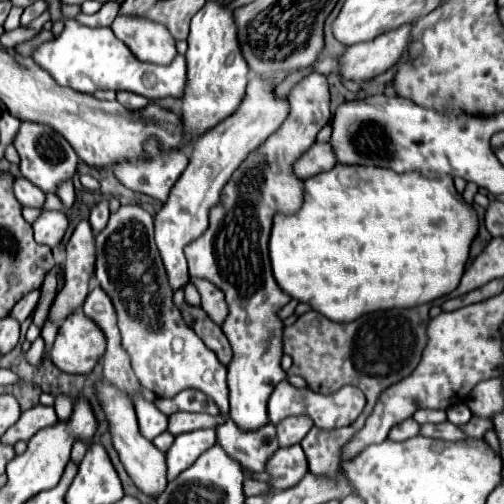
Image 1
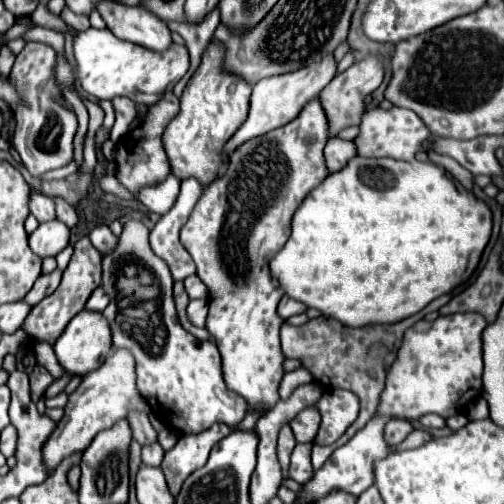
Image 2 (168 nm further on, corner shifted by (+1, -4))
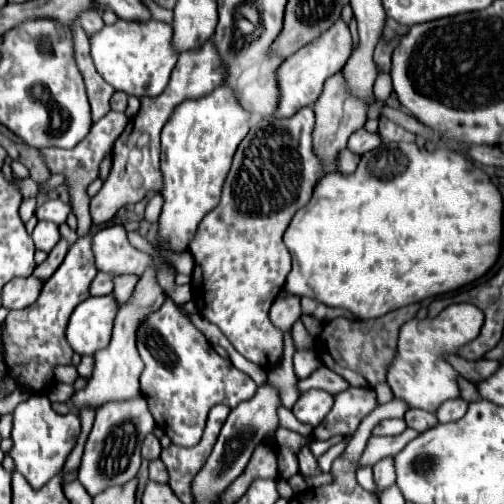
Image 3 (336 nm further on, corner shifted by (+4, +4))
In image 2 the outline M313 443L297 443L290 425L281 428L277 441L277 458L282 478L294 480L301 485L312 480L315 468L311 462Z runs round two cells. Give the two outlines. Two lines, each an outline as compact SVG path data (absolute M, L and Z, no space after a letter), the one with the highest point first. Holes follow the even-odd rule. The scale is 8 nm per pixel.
M285 425L281 428L277 441L277 458L282 469L283 481L289 480L289 469L291 455L294 448L297 446L297 440L290 425Z
M297 443L291 455L290 479L301 485L312 480L316 471L311 462L312 447L313 443Z

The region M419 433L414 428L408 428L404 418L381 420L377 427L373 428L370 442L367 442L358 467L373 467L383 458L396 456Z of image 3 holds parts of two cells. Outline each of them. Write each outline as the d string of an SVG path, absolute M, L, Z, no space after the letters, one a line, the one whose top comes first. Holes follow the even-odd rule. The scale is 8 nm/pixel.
M404 418L381 420L377 427L373 428L372 436L383 437L401 434L408 428Z
M407 428L401 434L392 436L375 437L371 435L370 442L367 442L367 447L365 447L359 460L358 467L365 465L373 467L383 458L396 456L419 433L414 428Z

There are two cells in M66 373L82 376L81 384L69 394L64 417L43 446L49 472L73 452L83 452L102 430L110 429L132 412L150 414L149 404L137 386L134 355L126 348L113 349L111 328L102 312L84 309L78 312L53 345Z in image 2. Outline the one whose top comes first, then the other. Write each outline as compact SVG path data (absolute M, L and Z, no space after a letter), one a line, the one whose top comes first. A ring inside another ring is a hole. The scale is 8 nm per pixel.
M84 309L78 312L61 336L53 345L54 352L60 365L66 369L66 373L78 376L86 376L92 370L100 368L106 357L113 351L111 328L102 312Z
M116 348L109 353L100 368L83 377L81 384L69 394L64 417L43 446L43 457L49 472L73 452L83 452L102 430L110 429L118 420L127 419L132 412L150 414L149 404L137 386L134 355L126 348Z

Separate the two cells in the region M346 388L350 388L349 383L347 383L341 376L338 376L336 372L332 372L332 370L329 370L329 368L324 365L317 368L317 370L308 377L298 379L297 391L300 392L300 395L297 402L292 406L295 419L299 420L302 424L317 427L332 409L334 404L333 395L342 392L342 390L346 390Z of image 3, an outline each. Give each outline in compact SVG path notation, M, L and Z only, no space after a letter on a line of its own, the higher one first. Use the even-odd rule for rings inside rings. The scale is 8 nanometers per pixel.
M324 365L317 368L317 370L308 377L298 379L297 381L297 391L299 391L300 394L312 389L321 389L324 390L324 392L329 392L329 394L334 395L338 392L342 392L342 390L346 390L346 388L350 388L349 383Z
M312 389L299 395L292 406L293 415L302 424L317 427L334 404L333 395L321 389Z

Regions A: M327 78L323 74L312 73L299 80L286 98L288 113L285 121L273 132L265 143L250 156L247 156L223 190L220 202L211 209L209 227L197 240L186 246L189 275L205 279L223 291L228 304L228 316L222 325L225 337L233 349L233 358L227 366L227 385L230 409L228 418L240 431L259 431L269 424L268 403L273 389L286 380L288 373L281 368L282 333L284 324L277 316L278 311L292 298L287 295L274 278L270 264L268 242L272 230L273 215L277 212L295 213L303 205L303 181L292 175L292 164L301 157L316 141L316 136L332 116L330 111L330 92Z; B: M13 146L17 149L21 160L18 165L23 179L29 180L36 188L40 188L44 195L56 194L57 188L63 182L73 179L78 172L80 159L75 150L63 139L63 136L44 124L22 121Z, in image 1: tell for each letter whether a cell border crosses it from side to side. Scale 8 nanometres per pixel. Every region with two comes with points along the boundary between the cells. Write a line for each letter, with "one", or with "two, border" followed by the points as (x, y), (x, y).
A: one
B: one

